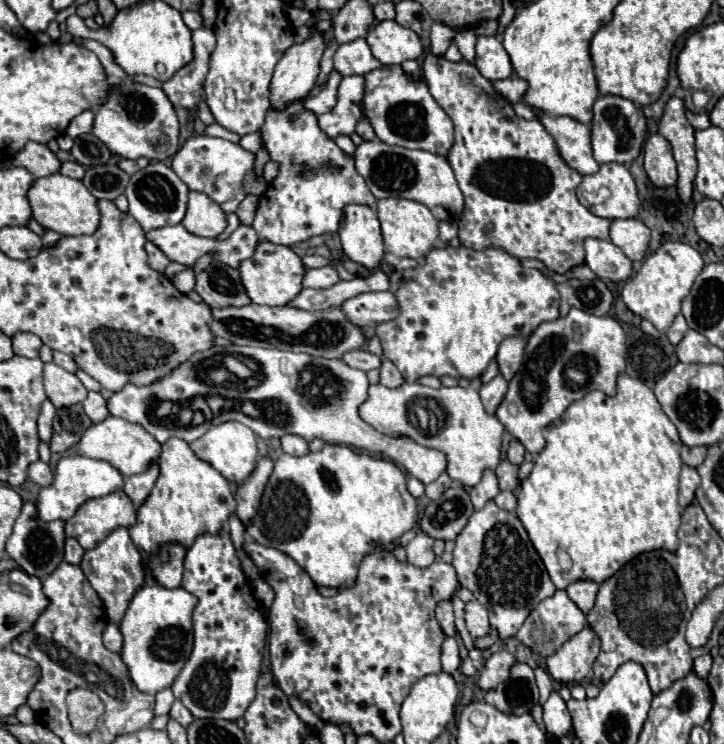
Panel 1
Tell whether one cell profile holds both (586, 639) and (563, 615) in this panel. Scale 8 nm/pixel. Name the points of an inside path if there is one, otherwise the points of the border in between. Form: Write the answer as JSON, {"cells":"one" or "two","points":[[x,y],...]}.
{"cells":"two","points":[[545,660],[550,655],[555,654],[556,651],[559,651],[559,648],[568,639],[572,638],[572,635],[579,633],[587,624]]}

